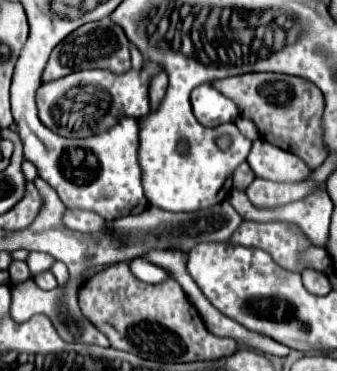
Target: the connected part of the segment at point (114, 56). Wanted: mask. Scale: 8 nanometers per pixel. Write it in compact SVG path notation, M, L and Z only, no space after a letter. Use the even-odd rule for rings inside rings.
M109 16L103 20L97 20L97 22L83 24L81 28L71 32L71 36L61 40L61 44L55 46L55 50L51 52L51 58L43 70L41 82L51 82L51 80L67 76L71 72L87 70L87 68L105 68L105 70L121 72L121 74L131 68L129 40L127 40L123 28L119 28L119 24L115 24Z

